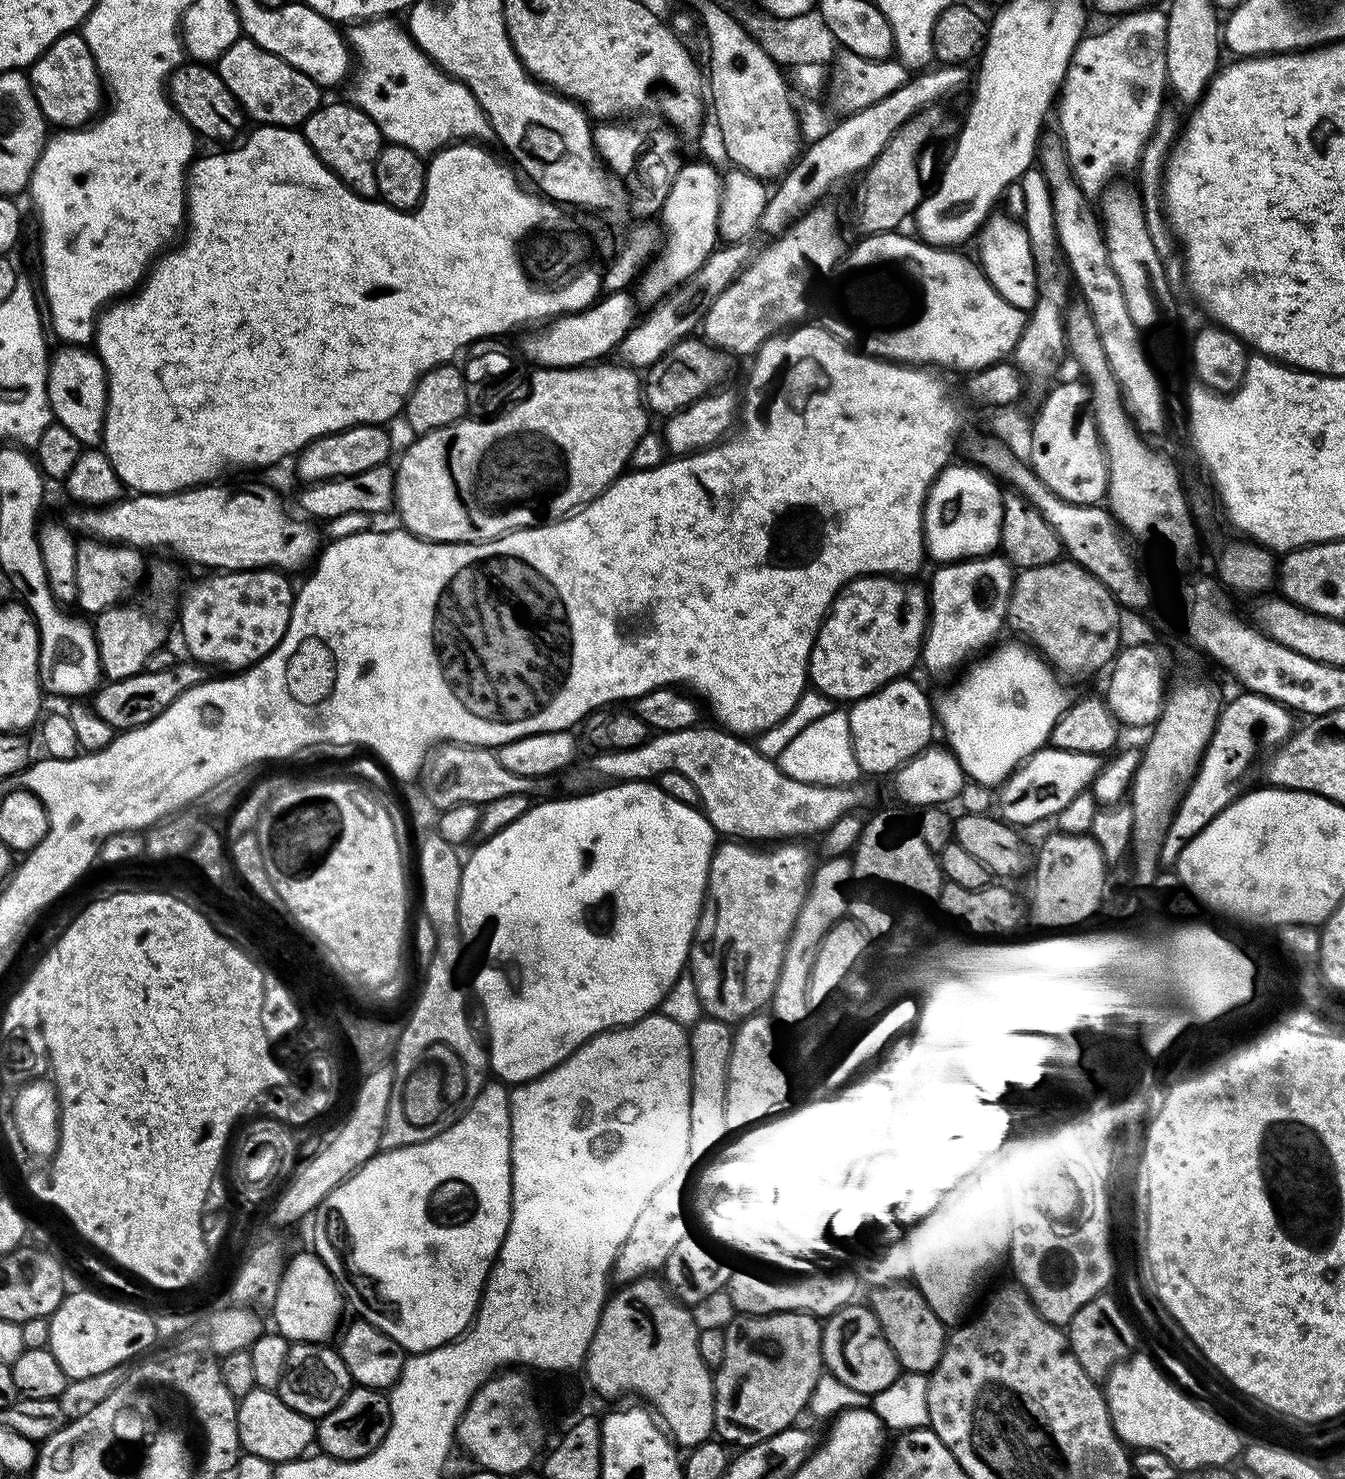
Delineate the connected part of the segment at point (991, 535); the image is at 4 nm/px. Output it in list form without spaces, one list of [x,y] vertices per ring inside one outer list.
[[[949,466],[936,477],[924,502],[924,542],[926,552],[936,562],[955,562],[978,556],[987,556],[1000,548],[1000,531],[1004,517],[1004,496],[1000,488],[979,467],[955,468]]]

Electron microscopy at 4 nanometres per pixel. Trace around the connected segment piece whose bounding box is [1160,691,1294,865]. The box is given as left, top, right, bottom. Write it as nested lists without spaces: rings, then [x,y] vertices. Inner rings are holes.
[[[1245,691],[1242,695],[1244,696],[1234,697],[1229,704],[1227,702],[1220,708],[1212,739],[1195,769],[1196,777],[1193,778],[1188,793],[1182,798],[1180,796],[1175,805],[1174,815],[1171,817],[1160,850],[1160,860],[1165,865],[1166,863],[1175,865],[1189,840],[1197,836],[1226,805],[1241,795],[1242,788],[1239,788],[1239,784],[1243,782],[1256,751],[1263,744],[1279,746],[1293,735],[1294,712],[1291,708],[1254,692]]]

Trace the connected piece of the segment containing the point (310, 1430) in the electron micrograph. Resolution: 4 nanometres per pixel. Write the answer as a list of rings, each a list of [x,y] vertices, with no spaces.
[[[257,1387],[239,1401],[236,1425],[241,1449],[247,1455],[273,1462],[301,1459],[316,1439],[316,1424],[309,1417],[290,1410],[290,1406],[286,1406],[275,1391],[266,1388]]]

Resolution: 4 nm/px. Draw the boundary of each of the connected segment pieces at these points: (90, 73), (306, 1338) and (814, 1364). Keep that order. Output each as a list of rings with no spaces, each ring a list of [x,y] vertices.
[[[69,34],[58,37],[31,64],[30,83],[45,121],[52,123],[53,120],[54,123],[61,124],[59,126],[61,129],[79,129],[87,125],[101,111],[102,77],[91,55],[82,47],[79,35]]]
[[[315,1251],[300,1252],[287,1259],[282,1271],[281,1282],[278,1286],[275,1302],[270,1313],[274,1316],[275,1331],[286,1337],[289,1343],[325,1343],[335,1332],[342,1316],[342,1290],[332,1276],[332,1272],[317,1258]]]
[[[771,1312],[768,1316],[748,1316],[741,1320],[744,1320],[741,1324],[727,1325],[724,1334],[724,1361],[722,1366],[715,1369],[714,1372],[714,1387],[716,1389],[716,1426],[714,1432],[721,1441],[727,1442],[729,1445],[747,1446],[791,1428],[799,1421],[796,1419],[799,1418],[800,1411],[803,1408],[805,1411],[812,1403],[814,1386],[818,1386],[822,1373],[825,1371],[825,1366],[824,1351],[822,1350],[822,1324],[817,1317],[811,1316],[809,1312]]]

